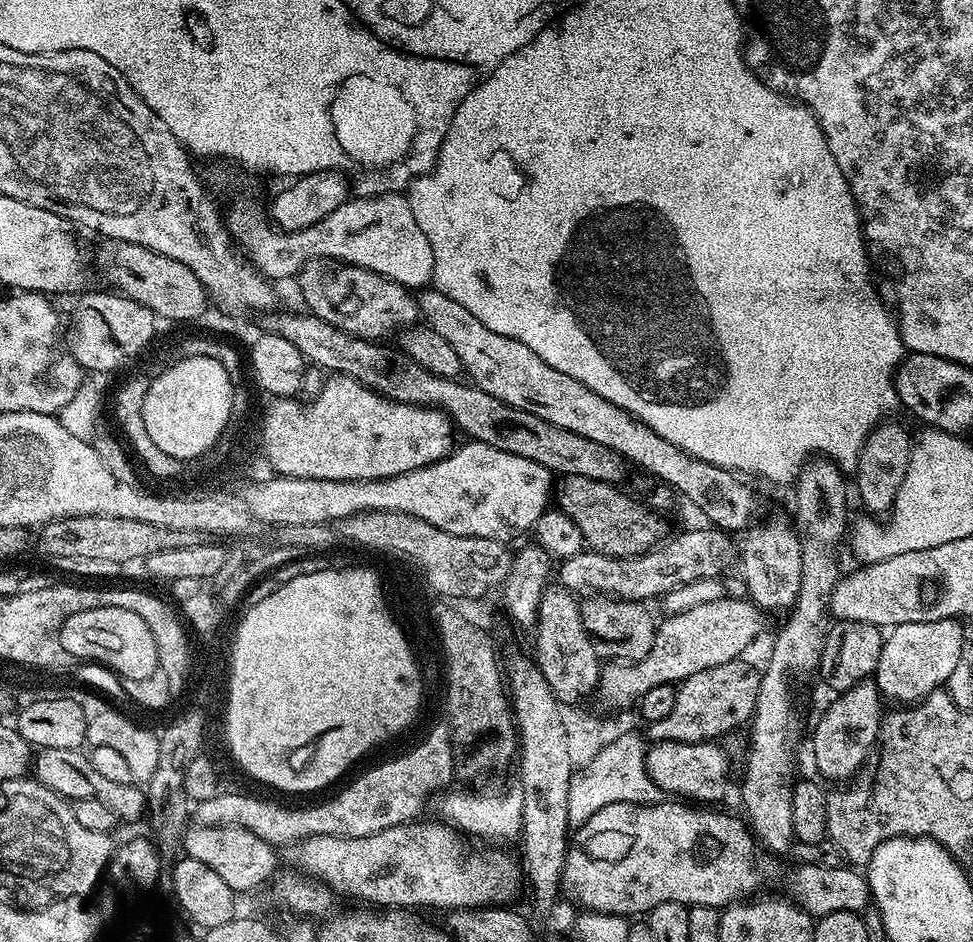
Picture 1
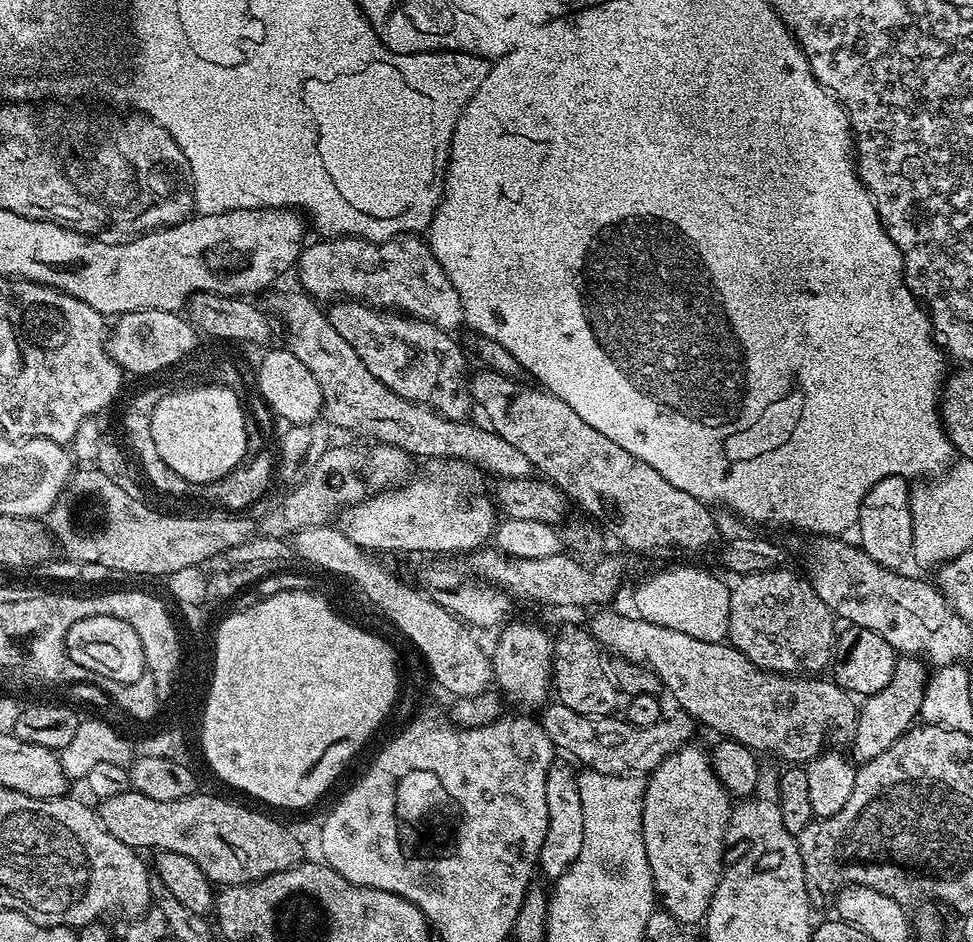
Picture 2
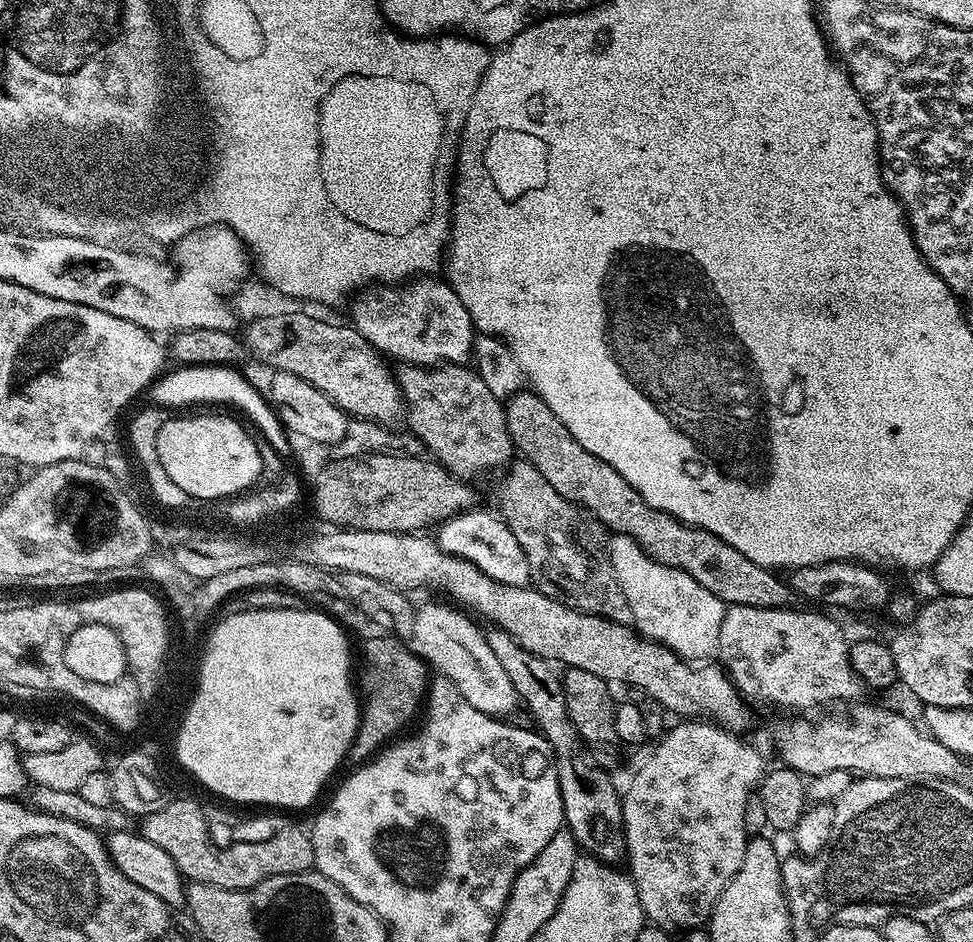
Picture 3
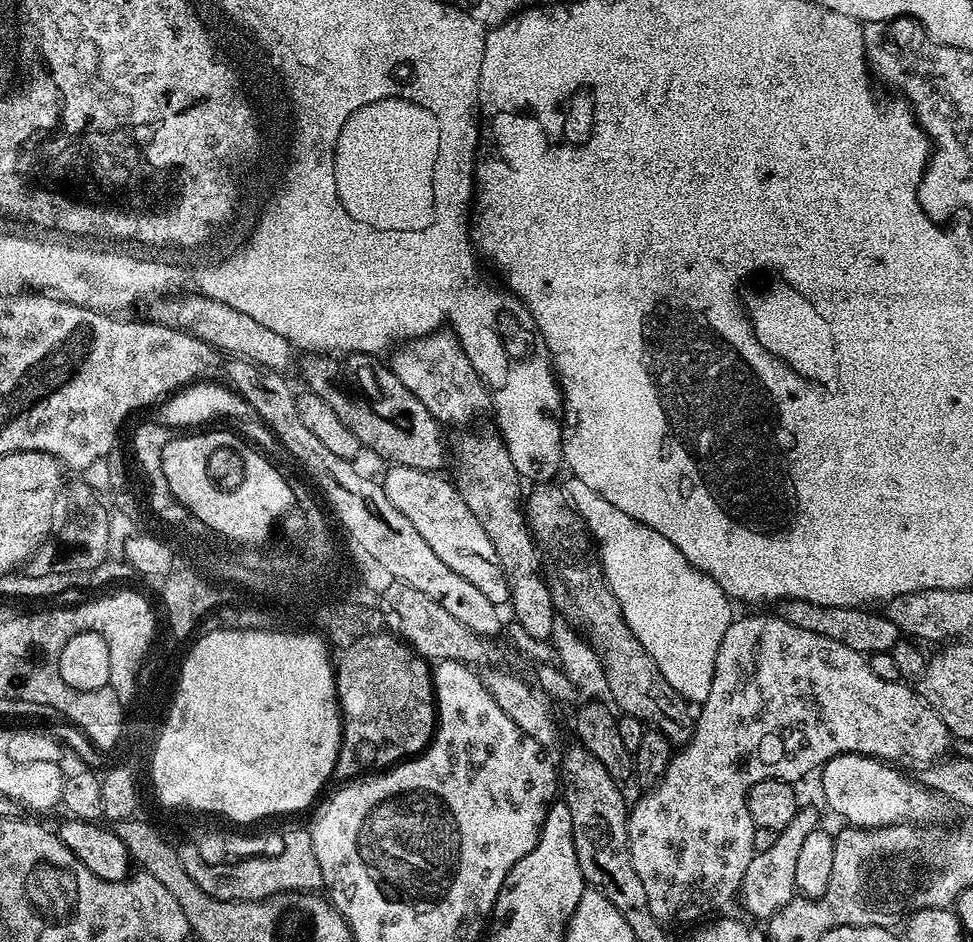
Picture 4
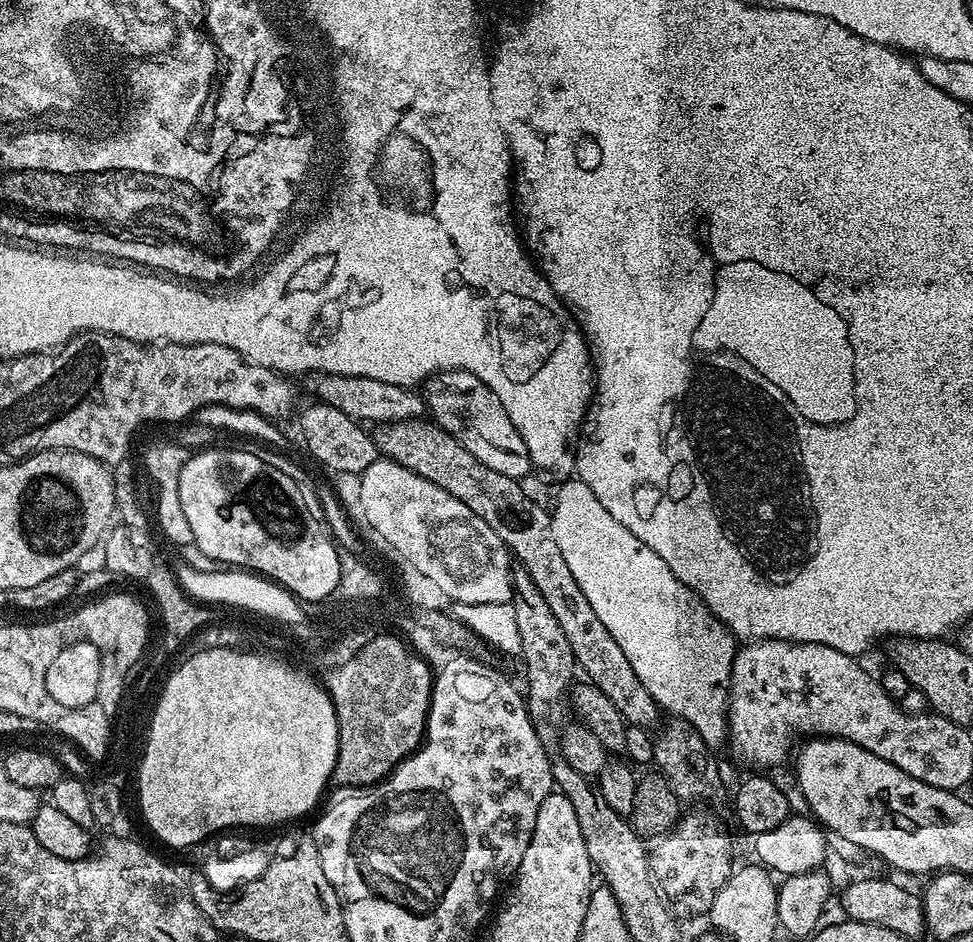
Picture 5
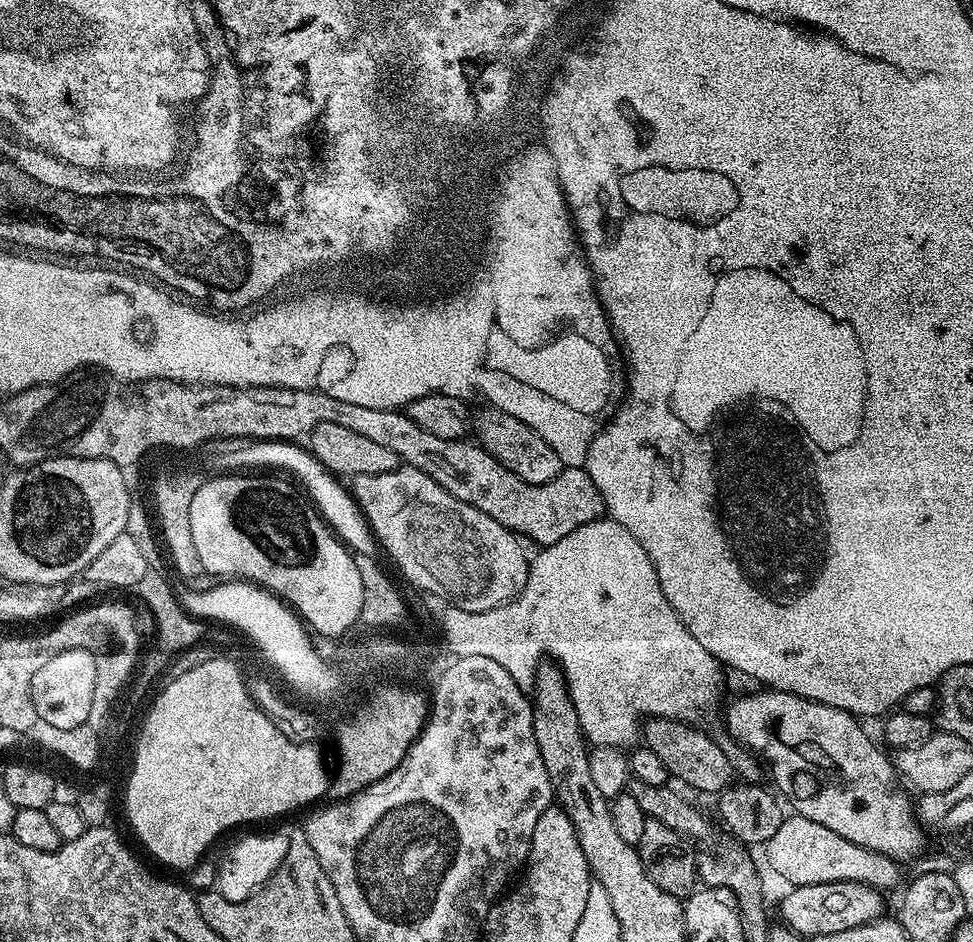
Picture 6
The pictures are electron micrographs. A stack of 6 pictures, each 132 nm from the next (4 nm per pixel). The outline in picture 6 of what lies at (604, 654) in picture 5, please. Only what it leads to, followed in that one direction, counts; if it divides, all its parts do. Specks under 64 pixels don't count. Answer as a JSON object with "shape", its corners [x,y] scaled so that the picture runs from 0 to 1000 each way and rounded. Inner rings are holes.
{"shape":[[[671,760],[660,769],[660,786],[676,806],[682,810],[688,825],[692,829],[700,828],[707,837],[715,841],[739,843],[749,835],[754,828],[752,810],[741,787],[731,786],[718,772],[702,764],[687,764],[683,760]]]}

